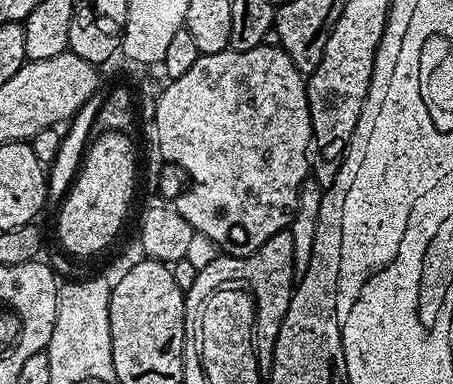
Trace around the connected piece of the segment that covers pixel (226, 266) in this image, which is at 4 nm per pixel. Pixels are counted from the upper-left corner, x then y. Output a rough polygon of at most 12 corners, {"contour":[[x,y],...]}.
{"contour":[[291,230],[253,255],[217,254],[196,272],[184,311],[224,279],[250,279],[262,329],[278,337],[292,292]]}

